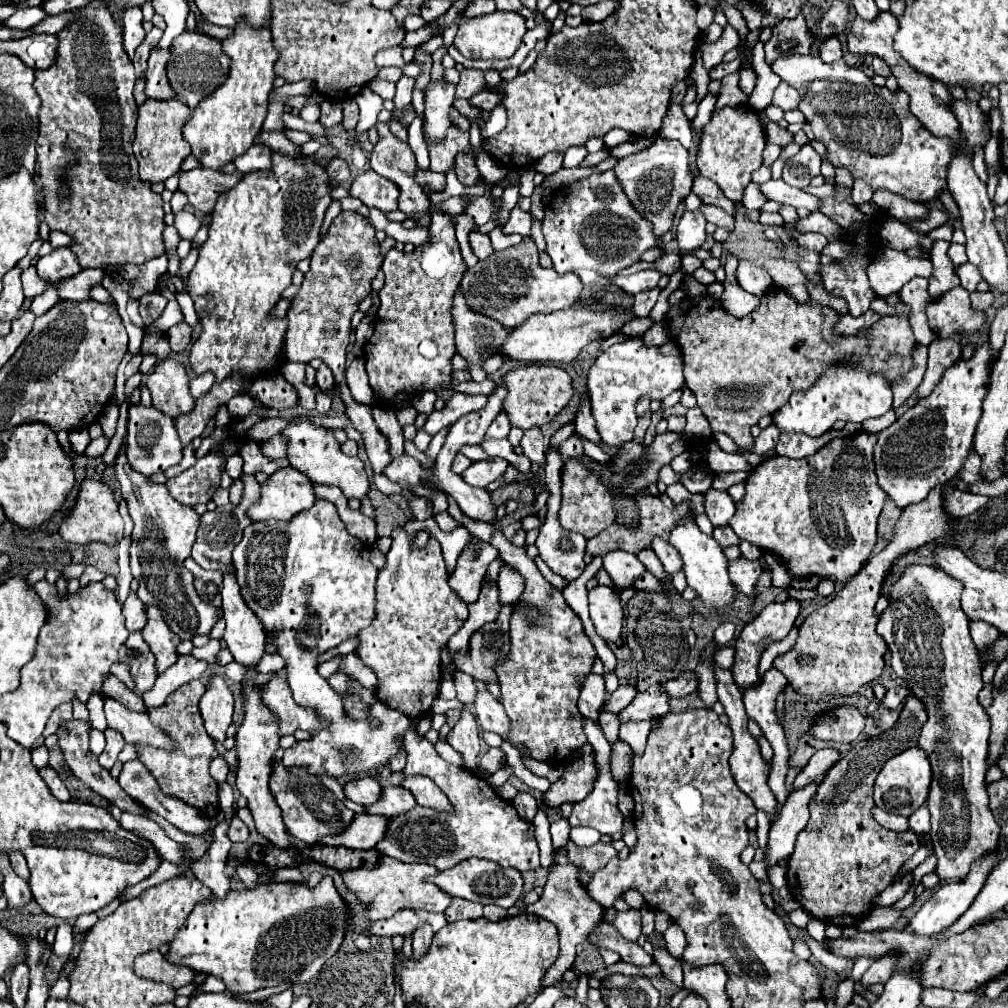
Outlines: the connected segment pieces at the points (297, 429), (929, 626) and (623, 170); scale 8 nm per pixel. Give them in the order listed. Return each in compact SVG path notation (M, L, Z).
M290 420L280 434L286 438L286 458L290 460L290 466L308 476L314 484L334 484L342 488L346 498L360 500L368 494L368 476L362 460L358 456L342 454L330 428L314 426L310 420Z
M908 564L900 578L892 582L888 592L888 608L880 614L876 632L884 638L892 660L890 666L910 688L912 694L924 704L928 704L928 720L920 732L918 746L926 752L932 764L932 784L928 794L928 808L938 816L940 822L932 822L932 846L938 858L936 874L946 882L964 880L970 872L972 860L982 858L988 852L994 852L1000 844L1000 826L996 824L986 794L986 754L988 754L988 736L990 720L984 708L978 704L978 692L982 690L982 670L978 662L976 646L970 638L968 618L960 608L962 582L948 576L942 568L926 564Z
M660 136L648 150L620 158L618 164L614 166L614 174L616 180L622 184L622 190L632 202L634 210L652 224L652 232L656 234L656 238L664 236L672 228L678 204L692 190L692 176L688 170L688 150L682 148L682 144L664 140Z

